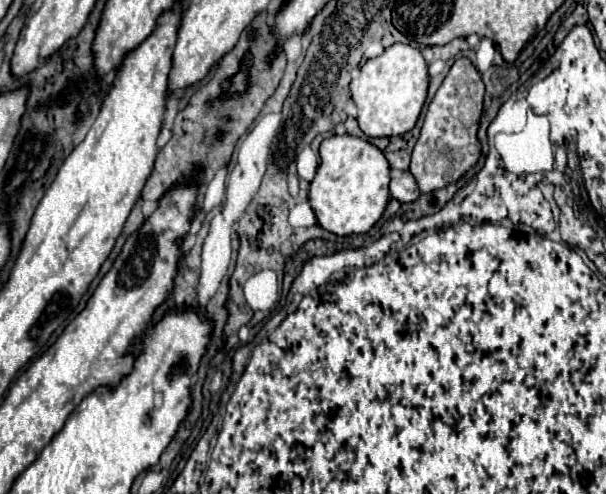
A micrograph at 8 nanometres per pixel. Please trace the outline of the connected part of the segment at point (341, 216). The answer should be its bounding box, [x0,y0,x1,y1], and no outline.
[309,134,391,234]

